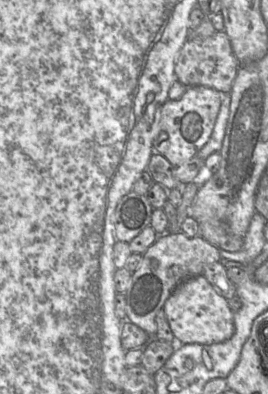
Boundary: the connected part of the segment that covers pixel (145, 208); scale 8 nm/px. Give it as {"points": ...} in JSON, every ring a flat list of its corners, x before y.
{"points":[[134,191,118,203,113,216,116,239,129,243,145,227,150,226,153,208,146,195]]}

